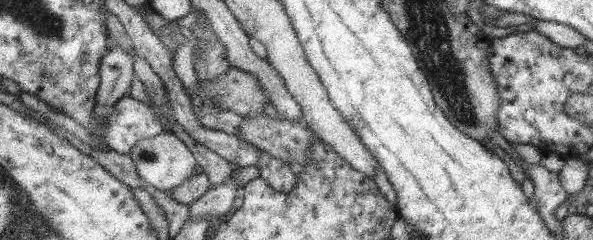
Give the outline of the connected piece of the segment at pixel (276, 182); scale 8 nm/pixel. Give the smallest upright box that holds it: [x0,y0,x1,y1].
[257,150,295,194]

